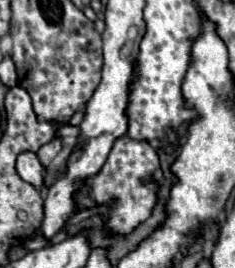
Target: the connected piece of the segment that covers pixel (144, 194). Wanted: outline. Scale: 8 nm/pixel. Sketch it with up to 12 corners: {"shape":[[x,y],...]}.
{"shape":[[121,137],[75,195],[79,207],[117,199],[107,225],[127,235],[151,215],[159,157]]}

